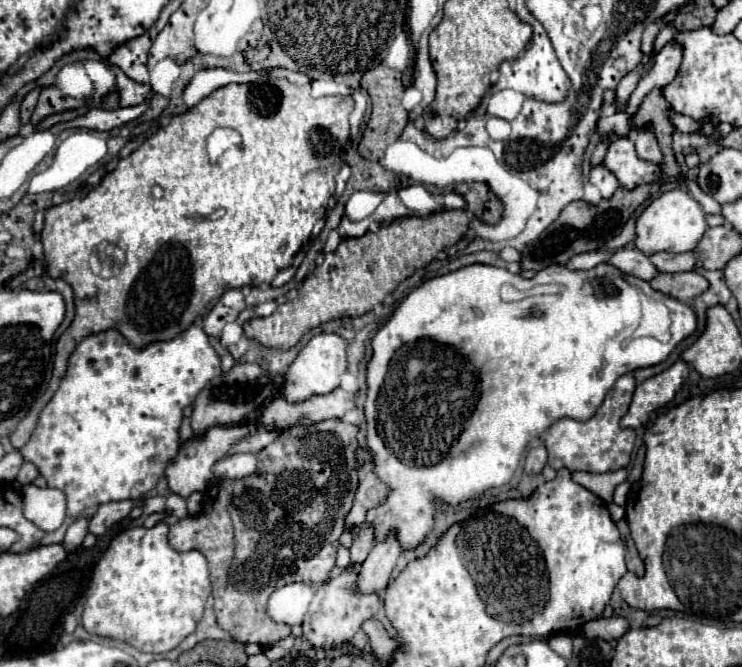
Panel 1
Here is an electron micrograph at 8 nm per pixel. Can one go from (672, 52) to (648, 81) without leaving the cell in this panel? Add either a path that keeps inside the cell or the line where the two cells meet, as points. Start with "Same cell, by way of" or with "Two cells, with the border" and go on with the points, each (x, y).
Same cell, by way of (672, 64)

